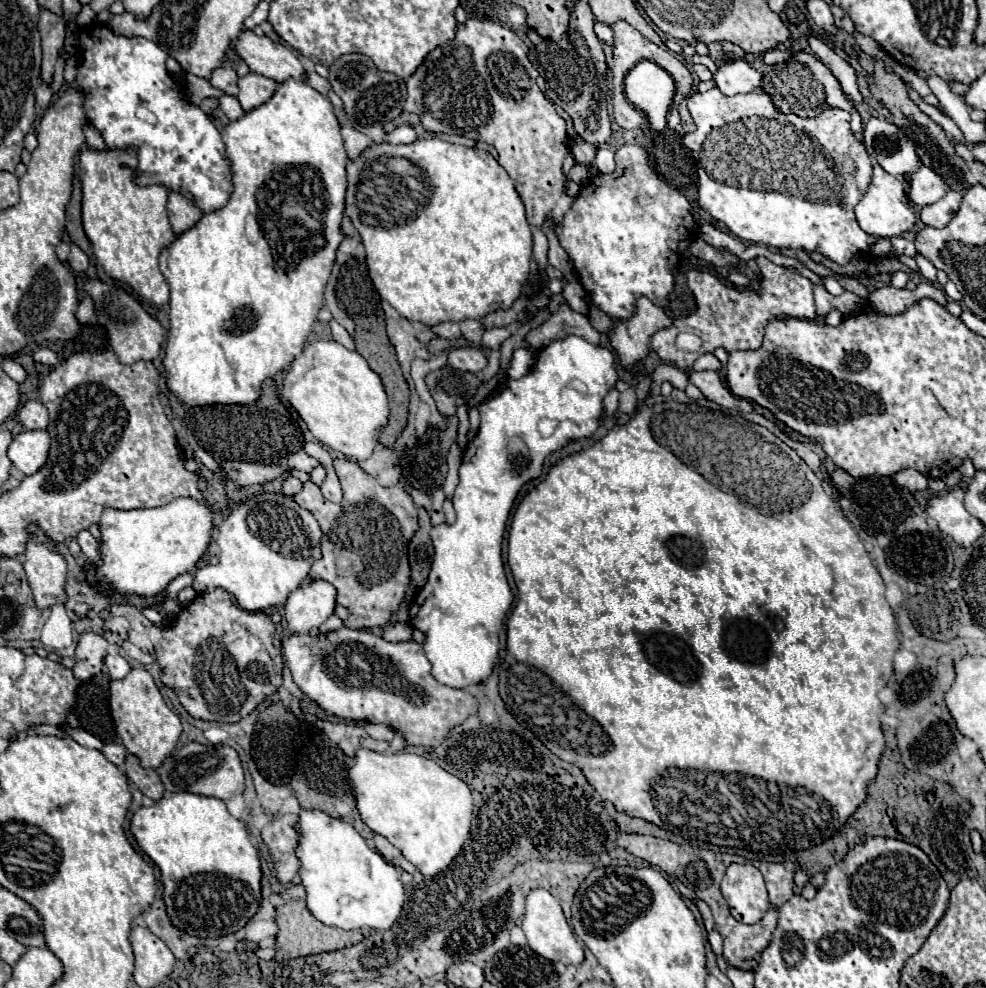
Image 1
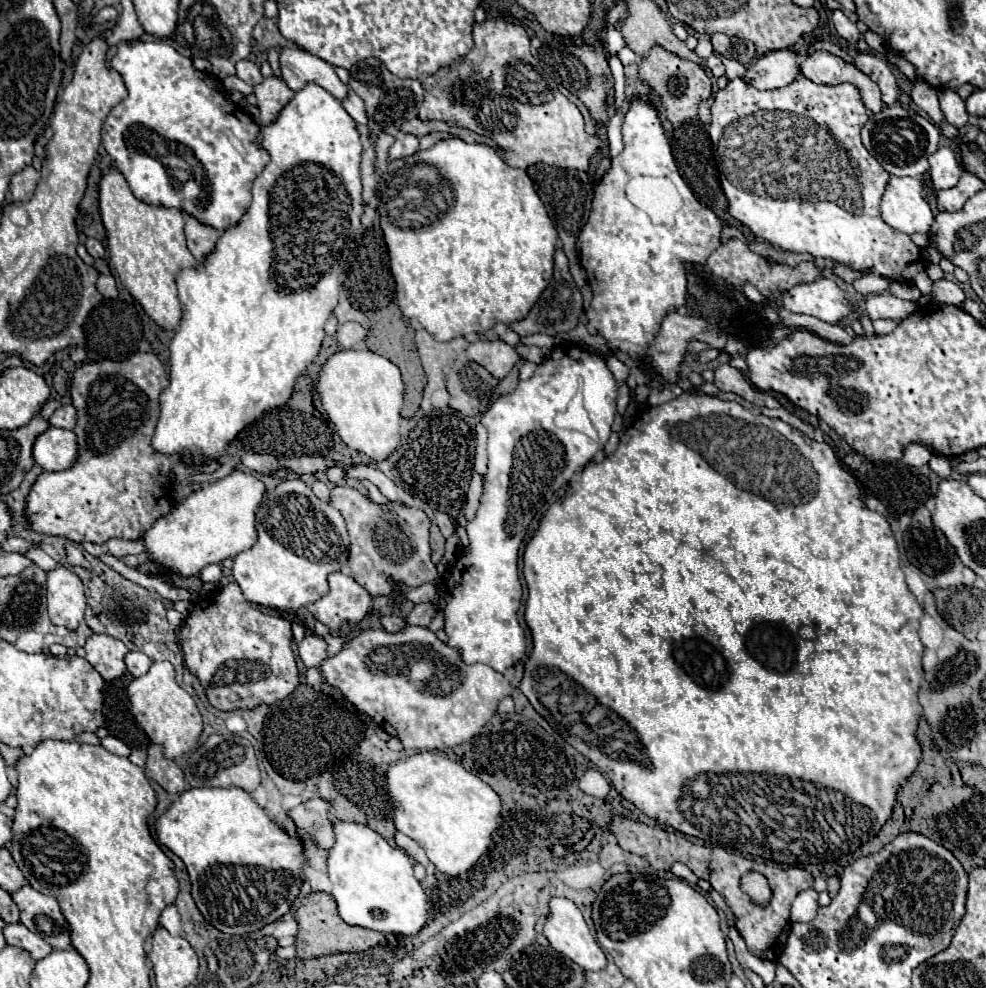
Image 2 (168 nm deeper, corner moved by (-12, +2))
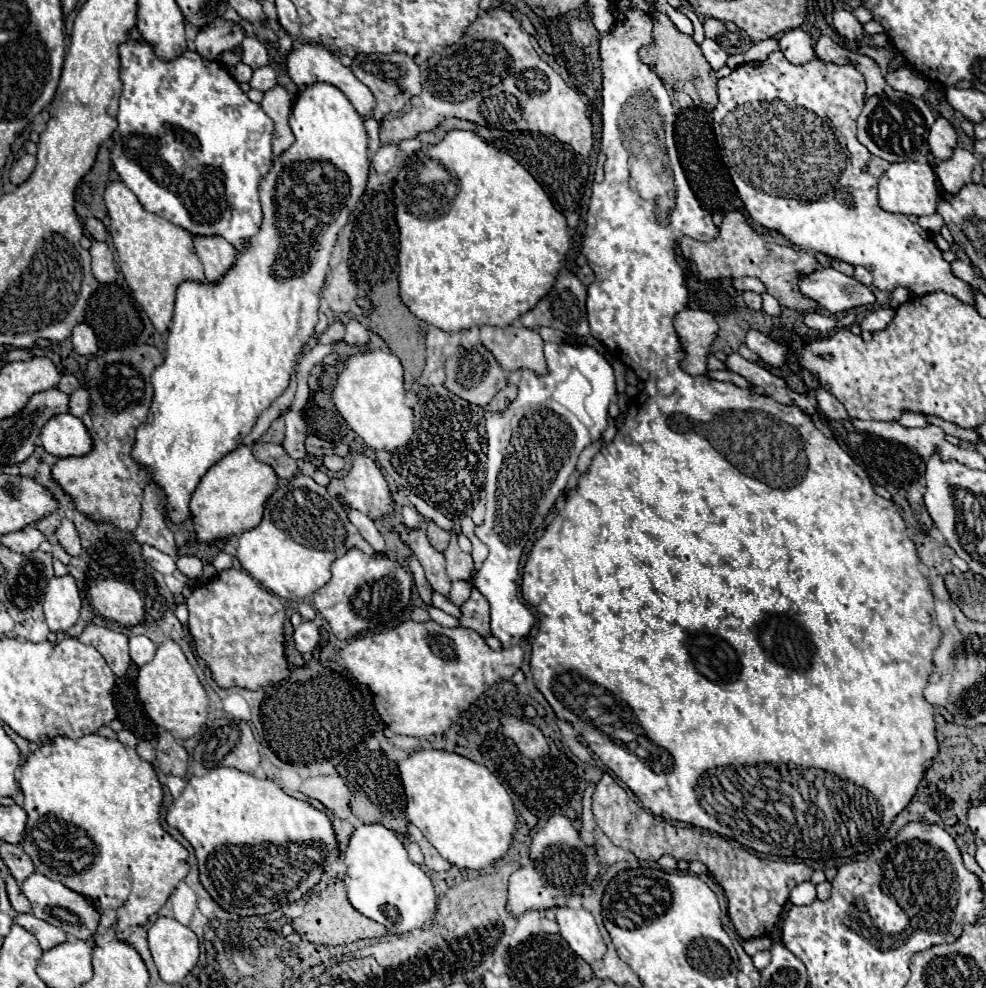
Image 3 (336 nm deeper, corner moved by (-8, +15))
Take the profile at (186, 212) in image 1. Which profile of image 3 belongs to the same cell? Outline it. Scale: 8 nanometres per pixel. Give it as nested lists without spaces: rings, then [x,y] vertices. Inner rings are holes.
[[[194,237],[194,249],[204,265],[208,283],[220,281],[236,261],[236,249],[222,237]]]

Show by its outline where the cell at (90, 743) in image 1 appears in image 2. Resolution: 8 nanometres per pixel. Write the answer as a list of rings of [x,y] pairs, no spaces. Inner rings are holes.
[[[114,736],[102,738],[100,744],[102,744],[108,752],[112,752],[112,754],[118,754],[118,756],[128,756],[128,754],[130,754],[130,748],[128,748],[122,740],[118,740],[118,738],[114,738]]]

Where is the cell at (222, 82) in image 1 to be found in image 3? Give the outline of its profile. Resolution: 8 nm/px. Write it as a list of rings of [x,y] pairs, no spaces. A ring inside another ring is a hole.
[[[244,37],[242,47],[244,47],[242,63],[246,63],[248,67],[260,69],[260,67],[264,67],[264,65],[270,63],[270,57],[268,57],[266,47],[256,37]]]

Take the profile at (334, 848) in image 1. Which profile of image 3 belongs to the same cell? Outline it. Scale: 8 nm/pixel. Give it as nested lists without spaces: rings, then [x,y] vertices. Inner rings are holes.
[[[380,823],[358,825],[344,853],[348,865],[348,899],[356,911],[382,923],[390,933],[408,933],[432,923],[436,893],[430,877],[408,859],[398,835]]]

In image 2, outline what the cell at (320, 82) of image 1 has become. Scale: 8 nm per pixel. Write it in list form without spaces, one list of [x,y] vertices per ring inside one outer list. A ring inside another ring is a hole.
[[[348,90],[348,96],[342,100],[342,106],[344,106],[344,110],[346,110],[358,124],[366,124],[366,122],[368,122],[366,110],[364,110],[364,102],[362,102],[362,98],[360,98],[356,92]]]

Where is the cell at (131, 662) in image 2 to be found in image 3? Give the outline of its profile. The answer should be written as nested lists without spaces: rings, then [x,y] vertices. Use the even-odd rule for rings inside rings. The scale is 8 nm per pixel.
[[[132,635],[130,637],[130,657],[136,665],[146,665],[148,661],[152,661],[156,653],[156,645],[146,637],[146,635]]]

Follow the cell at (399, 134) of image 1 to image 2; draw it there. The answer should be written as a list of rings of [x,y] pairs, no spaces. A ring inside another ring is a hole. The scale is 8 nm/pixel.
[[[400,132],[400,134],[396,136],[396,142],[394,142],[392,148],[390,148],[388,158],[390,158],[390,160],[406,158],[406,156],[410,156],[410,154],[414,154],[414,152],[418,152],[418,136]]]

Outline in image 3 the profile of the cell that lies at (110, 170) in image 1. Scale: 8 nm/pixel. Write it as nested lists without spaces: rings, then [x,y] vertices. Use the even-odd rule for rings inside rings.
[[[122,181],[108,185],[104,201],[110,217],[110,235],[124,279],[130,285],[136,303],[146,311],[156,331],[164,333],[172,321],[178,285],[184,281],[206,281],[204,269],[192,245],[192,237],[188,231],[172,225],[170,221],[144,211],[136,195]]]

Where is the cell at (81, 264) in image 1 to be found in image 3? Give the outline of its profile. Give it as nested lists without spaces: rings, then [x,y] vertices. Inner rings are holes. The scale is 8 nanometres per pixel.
[[[96,217],[86,219],[86,231],[90,233],[92,239],[96,239],[96,241],[106,241],[106,227],[104,227],[104,223],[102,223],[100,219],[96,219]]]

